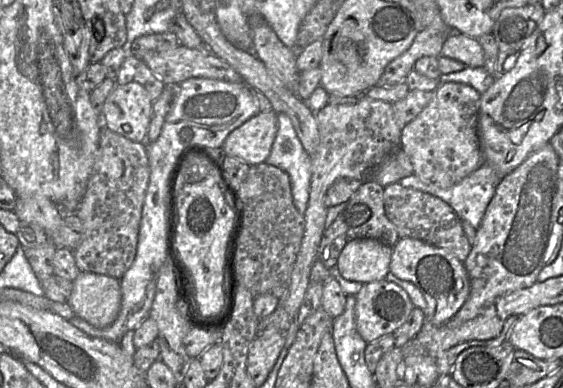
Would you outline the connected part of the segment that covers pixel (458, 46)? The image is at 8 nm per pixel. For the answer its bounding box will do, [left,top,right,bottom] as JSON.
[441,32,484,67]

